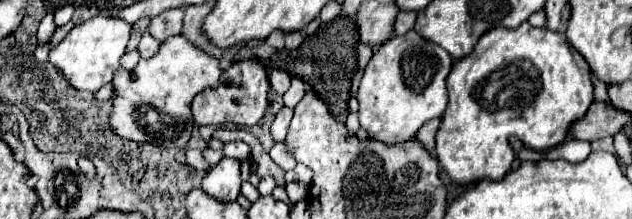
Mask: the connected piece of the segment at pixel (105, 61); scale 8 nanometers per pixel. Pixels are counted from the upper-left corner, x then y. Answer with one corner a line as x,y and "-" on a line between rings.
91,17
89,21
75,25
67,37
49,53
49,63
53,63
61,75
67,79
67,83
77,91
99,91
105,83
111,81
113,73
119,69
119,59
125,53
125,47
129,43
131,25
123,19
111,19
111,17

